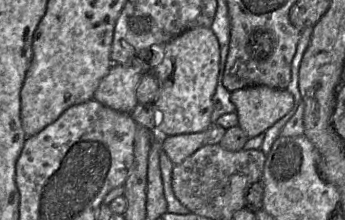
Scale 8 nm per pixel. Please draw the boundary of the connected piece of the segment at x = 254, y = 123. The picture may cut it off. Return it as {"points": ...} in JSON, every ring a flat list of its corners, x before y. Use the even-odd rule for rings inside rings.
{"points":[[253,86,231,92,238,126,248,138,264,134,293,107,294,97,286,89]]}

